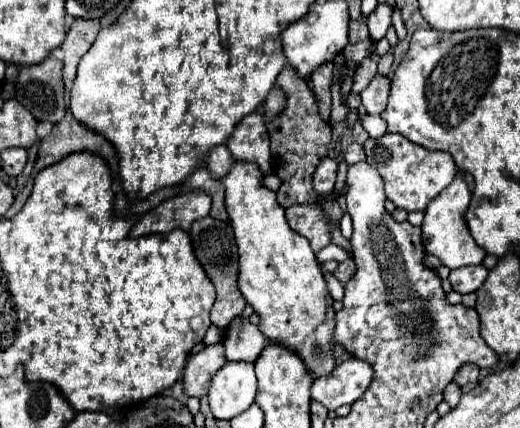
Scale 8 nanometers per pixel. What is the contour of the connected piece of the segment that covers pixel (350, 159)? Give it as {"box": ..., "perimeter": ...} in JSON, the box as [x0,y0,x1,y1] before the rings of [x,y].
{"box":[345,145,365,165],"perimeter":[[[351,145],[351,147],[347,149],[347,153],[345,153],[345,161],[347,161],[347,165],[355,165],[355,163],[359,163],[359,161],[365,161],[365,151],[363,151],[363,147],[361,147],[361,145]]]}

